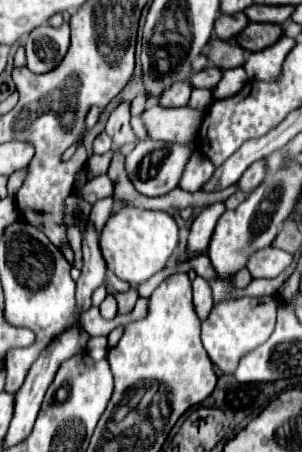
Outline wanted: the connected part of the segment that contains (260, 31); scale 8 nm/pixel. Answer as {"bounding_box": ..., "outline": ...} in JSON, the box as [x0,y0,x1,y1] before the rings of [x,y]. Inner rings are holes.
{"bounding_box":[237,24,283,52],"outline":[[[249,24],[237,36],[237,44],[249,52],[257,52],[267,46],[273,46],[281,36],[283,36],[281,24]]]}

